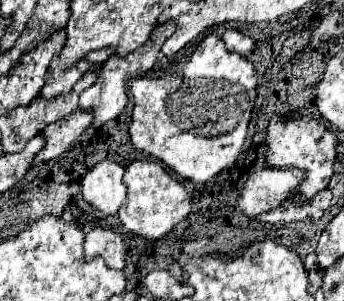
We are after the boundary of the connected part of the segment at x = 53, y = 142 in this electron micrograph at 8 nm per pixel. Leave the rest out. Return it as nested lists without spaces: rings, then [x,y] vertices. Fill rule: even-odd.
[[[76,110],[68,118],[62,118],[60,122],[54,122],[52,126],[46,126],[40,134],[44,134],[44,150],[36,156],[36,162],[32,166],[38,166],[40,162],[52,160],[60,156],[92,122],[92,114],[88,110]]]

